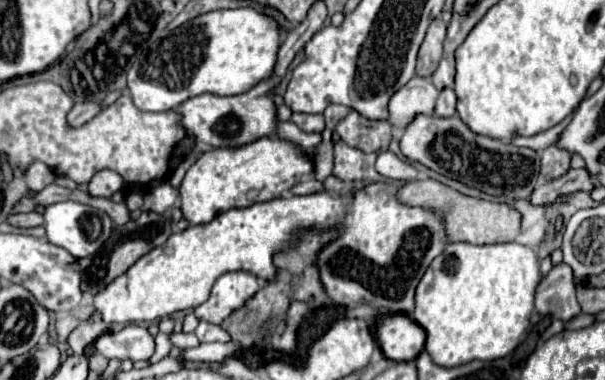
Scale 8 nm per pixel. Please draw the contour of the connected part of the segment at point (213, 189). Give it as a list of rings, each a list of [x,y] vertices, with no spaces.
[[[261,138],[241,148],[213,148],[187,170],[179,186],[181,212],[191,224],[205,224],[231,208],[245,208],[255,202],[273,200],[309,174],[313,174],[311,158],[297,152],[291,142],[281,138]]]

